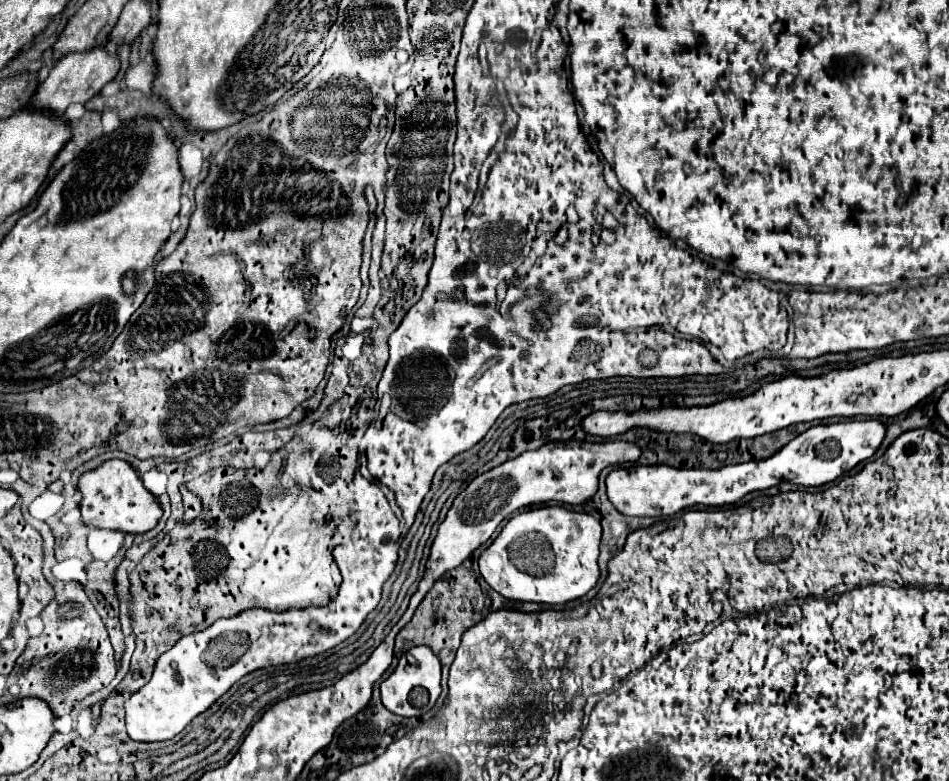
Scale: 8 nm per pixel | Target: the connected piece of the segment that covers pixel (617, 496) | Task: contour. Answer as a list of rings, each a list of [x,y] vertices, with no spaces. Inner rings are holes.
[[[847,420],[833,424],[817,424],[793,438],[771,458],[745,462],[735,466],[723,466],[717,470],[705,468],[673,468],[665,464],[655,466],[633,466],[631,472],[625,468],[613,470],[607,480],[607,498],[625,516],[671,516],[693,504],[723,506],[733,504],[749,492],[765,490],[781,482],[793,482],[799,486],[823,486],[859,462],[873,456],[885,436],[885,424],[879,420]]]

